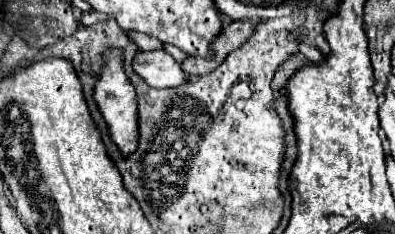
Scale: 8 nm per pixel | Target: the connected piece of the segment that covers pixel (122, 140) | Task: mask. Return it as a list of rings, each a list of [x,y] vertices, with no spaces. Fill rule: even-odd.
[[[109,51],[107,53],[107,65],[103,67],[103,71],[99,73],[97,85],[95,85],[95,101],[109,125],[109,133],[111,139],[117,143],[117,147],[121,149],[123,155],[133,153],[133,149],[137,147],[137,101],[135,101],[135,89],[129,83],[123,65],[121,65],[121,53],[119,51]]]

